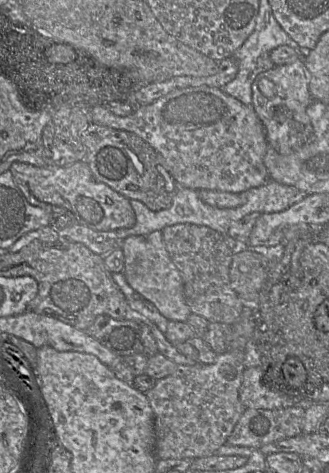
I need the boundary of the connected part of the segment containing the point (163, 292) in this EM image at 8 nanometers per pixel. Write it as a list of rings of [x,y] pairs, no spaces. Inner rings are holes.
[[[162,231],[128,236],[121,247],[124,254],[123,275],[127,283],[151,302],[168,321],[186,322],[191,310],[185,302],[183,281],[163,243]]]

